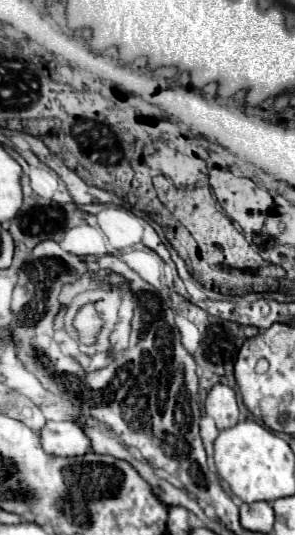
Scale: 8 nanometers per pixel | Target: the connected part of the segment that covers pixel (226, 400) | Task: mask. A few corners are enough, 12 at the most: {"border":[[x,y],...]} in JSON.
{"border":[[213,385],[205,413],[219,429],[233,427],[239,419],[235,391]]}

